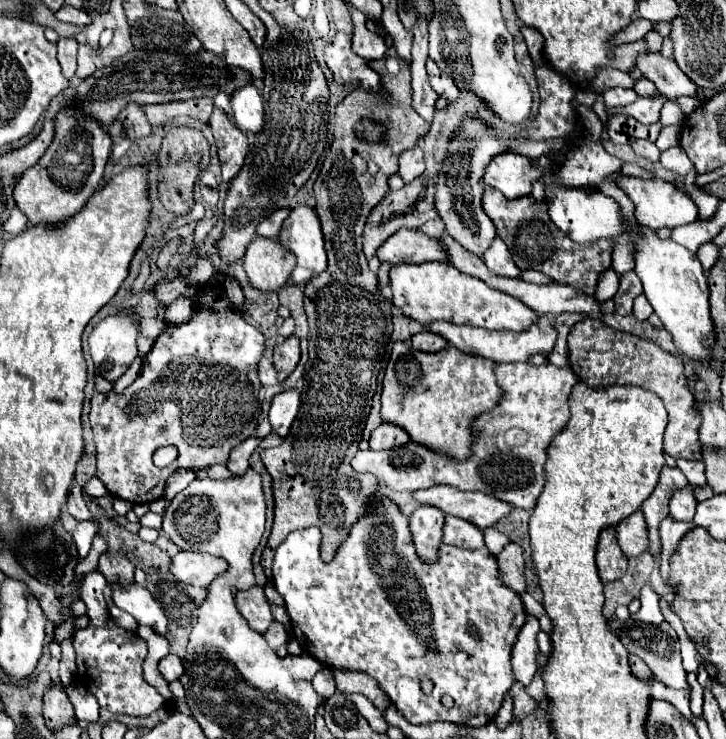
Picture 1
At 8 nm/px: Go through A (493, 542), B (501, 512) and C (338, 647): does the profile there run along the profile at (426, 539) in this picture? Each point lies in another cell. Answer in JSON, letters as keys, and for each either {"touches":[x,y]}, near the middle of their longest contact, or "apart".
{"A":"apart","B":{"touches":[434,506]},"C":{"touches":[415,546]}}

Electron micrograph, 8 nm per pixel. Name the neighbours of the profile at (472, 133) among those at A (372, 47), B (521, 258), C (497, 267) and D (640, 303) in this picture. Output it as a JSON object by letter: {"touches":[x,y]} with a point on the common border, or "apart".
{"A":"apart","B":{"touches":[487,214]},"C":{"touches":[489,245]},"D":"apart"}

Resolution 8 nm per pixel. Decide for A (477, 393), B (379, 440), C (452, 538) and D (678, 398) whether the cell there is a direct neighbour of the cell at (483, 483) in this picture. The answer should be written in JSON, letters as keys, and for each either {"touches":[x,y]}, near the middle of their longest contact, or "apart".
{"A":{"touches":[469,426]},"B":{"touches":[389,448]},"C":"apart","D":{"touches":[574,372]}}

